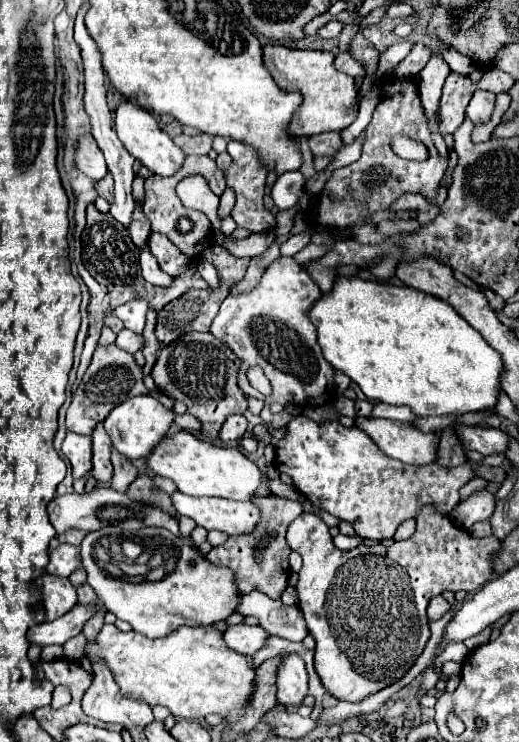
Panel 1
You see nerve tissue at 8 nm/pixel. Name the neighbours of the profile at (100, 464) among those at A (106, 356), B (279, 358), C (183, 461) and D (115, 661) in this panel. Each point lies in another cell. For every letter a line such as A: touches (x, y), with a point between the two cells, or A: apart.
A: touches (94, 426)
B: apart
C: apart
D: apart

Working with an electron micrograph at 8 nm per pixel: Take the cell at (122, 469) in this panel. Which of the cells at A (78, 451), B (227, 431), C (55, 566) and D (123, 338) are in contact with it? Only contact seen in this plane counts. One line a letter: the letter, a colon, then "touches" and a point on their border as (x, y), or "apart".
A: apart
B: apart
C: apart
D: apart

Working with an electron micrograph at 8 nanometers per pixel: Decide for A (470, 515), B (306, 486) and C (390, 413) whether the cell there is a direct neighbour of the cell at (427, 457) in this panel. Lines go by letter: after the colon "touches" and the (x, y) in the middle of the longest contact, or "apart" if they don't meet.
A: apart
B: touches (386, 454)
C: touches (392, 420)

